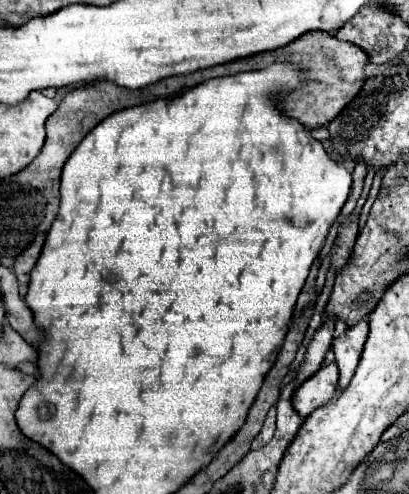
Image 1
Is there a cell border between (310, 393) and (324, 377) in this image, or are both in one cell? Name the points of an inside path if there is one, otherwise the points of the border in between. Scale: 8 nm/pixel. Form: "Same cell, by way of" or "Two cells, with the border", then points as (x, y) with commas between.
Same cell, by way of (316, 393)

